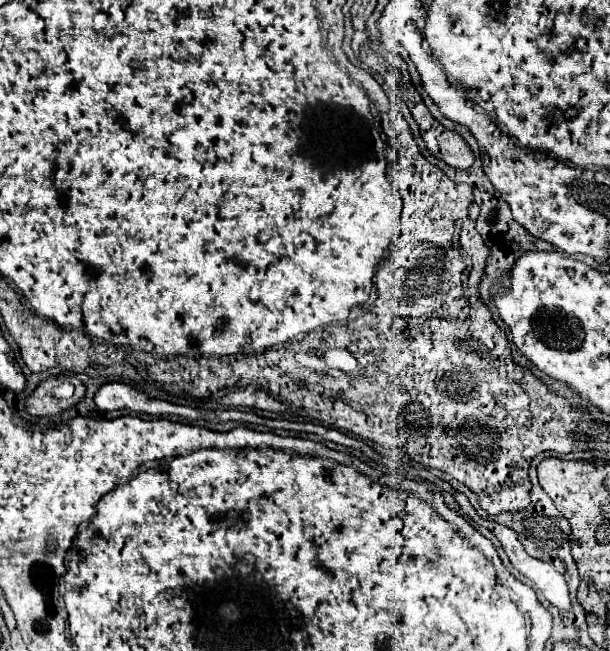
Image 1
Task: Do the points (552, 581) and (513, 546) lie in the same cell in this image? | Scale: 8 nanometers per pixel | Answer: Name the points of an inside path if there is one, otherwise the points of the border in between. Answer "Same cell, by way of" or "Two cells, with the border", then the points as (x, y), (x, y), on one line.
Same cell, by way of (527, 565)

